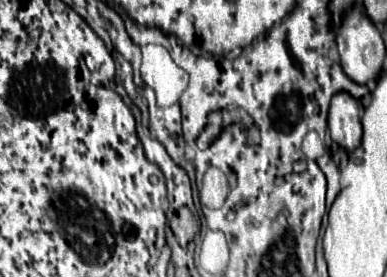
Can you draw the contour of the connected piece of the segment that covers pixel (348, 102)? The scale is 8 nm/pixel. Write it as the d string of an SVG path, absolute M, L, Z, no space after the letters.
M339 91L331 99L329 107L329 131L331 139L347 151L353 151L361 143L361 104L347 91Z

